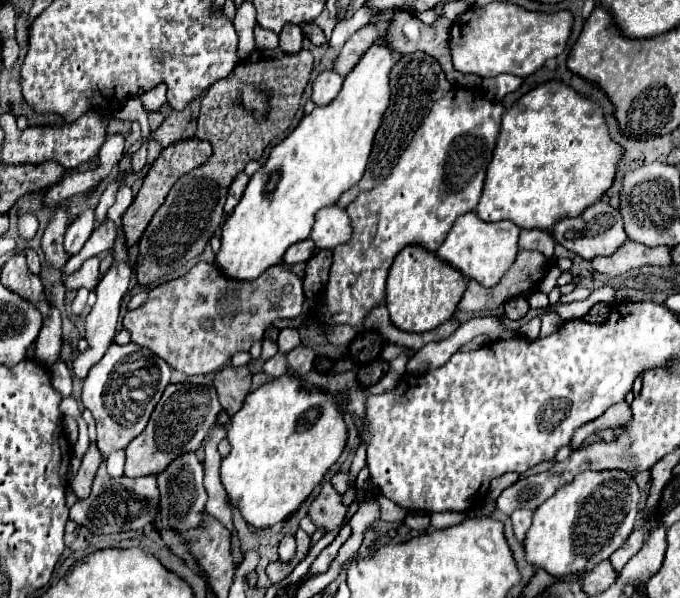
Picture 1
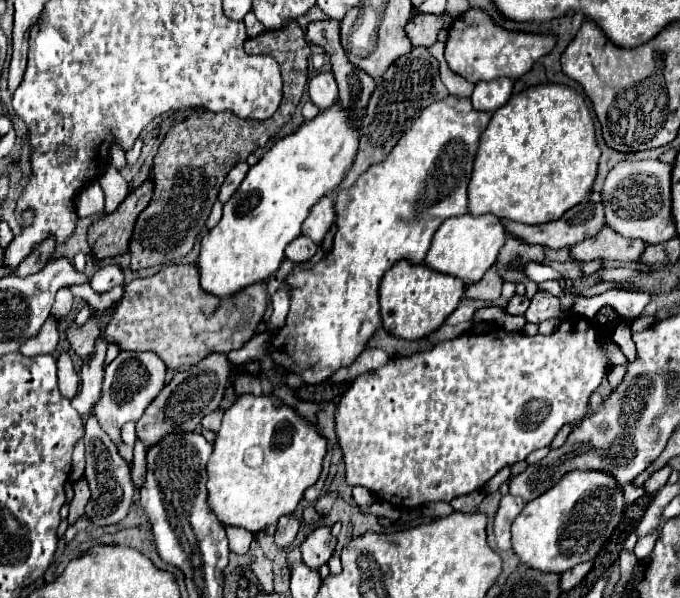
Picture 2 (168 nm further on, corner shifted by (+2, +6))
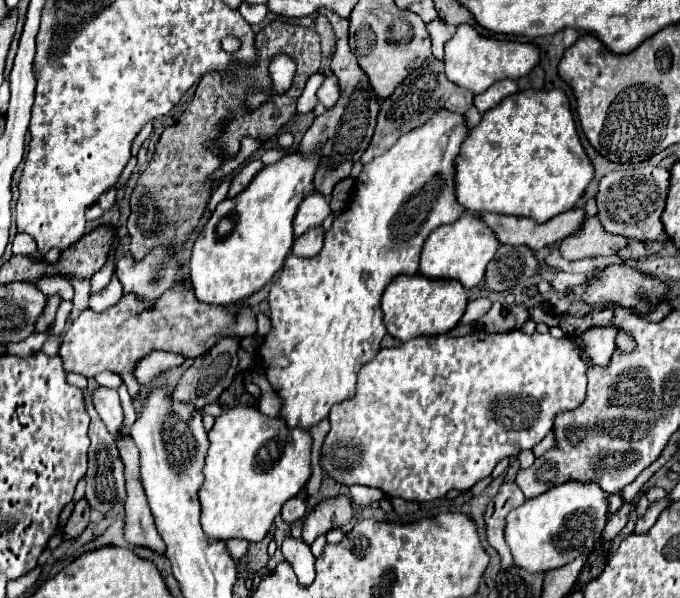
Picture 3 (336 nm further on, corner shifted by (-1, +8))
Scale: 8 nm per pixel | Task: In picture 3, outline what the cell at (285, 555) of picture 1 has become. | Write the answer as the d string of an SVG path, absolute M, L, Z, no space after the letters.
M293 496L291 500L287 500L285 504L283 504L283 508L281 508L281 516L283 516L283 520L285 522L295 522L295 520L299 520L299 518L303 518L303 514L305 514L305 500L301 498L301 496Z

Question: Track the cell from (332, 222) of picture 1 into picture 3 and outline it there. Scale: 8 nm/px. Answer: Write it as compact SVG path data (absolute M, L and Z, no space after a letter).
M317 192L307 196L299 208L297 208L297 214L295 214L295 222L293 222L293 232L295 232L295 238L299 238L303 232L307 232L311 226L319 226L323 224L323 220L329 216L331 208L329 208L329 202L325 196L319 196Z

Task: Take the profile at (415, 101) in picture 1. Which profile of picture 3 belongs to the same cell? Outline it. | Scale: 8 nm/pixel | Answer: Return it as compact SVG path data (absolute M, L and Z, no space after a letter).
M435 58L425 60L423 66L417 68L415 72L411 72L411 76L407 76L407 80L395 90L395 94L381 104L375 136L373 136L369 148L365 150L365 154L361 156L361 162L367 164L371 158L389 150L399 140L399 136L403 136L405 132L425 124L437 110L449 110L449 112L465 114L471 104L473 104L473 94L463 94L463 88L451 84L445 78L441 60L435 60Z

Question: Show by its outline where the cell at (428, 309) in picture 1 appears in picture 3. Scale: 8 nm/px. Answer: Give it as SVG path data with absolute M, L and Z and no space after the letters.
M421 274L417 276L399 276L395 278L387 288L381 298L381 308L385 316L385 328L387 332L405 342L417 336L437 336L437 334L447 334L453 330L465 308L467 308L469 296L467 290L459 282L451 280L429 280Z

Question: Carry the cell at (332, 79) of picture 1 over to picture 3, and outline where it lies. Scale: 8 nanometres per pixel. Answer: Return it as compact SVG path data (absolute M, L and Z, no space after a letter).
M335 74L325 78L325 82L321 84L321 88L317 92L317 98L325 108L333 108L337 104L337 100L339 100L339 80L337 80Z

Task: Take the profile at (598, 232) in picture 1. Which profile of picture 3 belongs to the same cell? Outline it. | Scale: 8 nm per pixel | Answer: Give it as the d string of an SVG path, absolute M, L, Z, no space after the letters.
M579 208L563 212L543 224L531 218L501 216L491 212L479 212L477 216L493 230L501 244L523 244L531 250L539 250L549 244L561 242L565 236L577 232L585 220L585 212Z

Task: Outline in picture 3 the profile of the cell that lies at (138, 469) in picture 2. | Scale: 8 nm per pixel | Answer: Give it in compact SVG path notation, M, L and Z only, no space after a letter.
M175 284L175 288L159 298L155 308L143 308L135 296L123 296L113 308L105 312L91 312L89 308L69 326L61 344L61 360L67 372L77 372L87 378L97 376L103 370L119 374L130 396L137 396L139 384L134 378L135 364L153 350L179 352L189 360L195 360L207 348L211 348L223 336L253 336L257 332L255 314L251 308L243 308L237 320L231 320L227 308L207 308L199 304L187 284Z

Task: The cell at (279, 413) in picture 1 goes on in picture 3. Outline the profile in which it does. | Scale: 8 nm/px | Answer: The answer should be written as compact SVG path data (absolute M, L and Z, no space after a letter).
M235 406L225 410L213 424L213 428L207 432L209 438L209 450L205 456L203 466L203 484L197 492L201 502L201 526L209 540L231 540L231 538L243 538L247 542L259 542L263 540L275 516L281 510L281 504L285 504L291 496L297 496L309 476L311 476L311 436L307 430L291 430L283 428L283 422L277 418L267 418L259 410L251 406Z

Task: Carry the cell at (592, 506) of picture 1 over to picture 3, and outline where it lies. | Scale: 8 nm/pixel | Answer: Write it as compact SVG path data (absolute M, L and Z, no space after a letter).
M563 484L515 508L507 516L505 540L517 568L547 572L569 564L581 554L589 554L599 542L603 524L607 524L607 494L599 492L595 484Z

